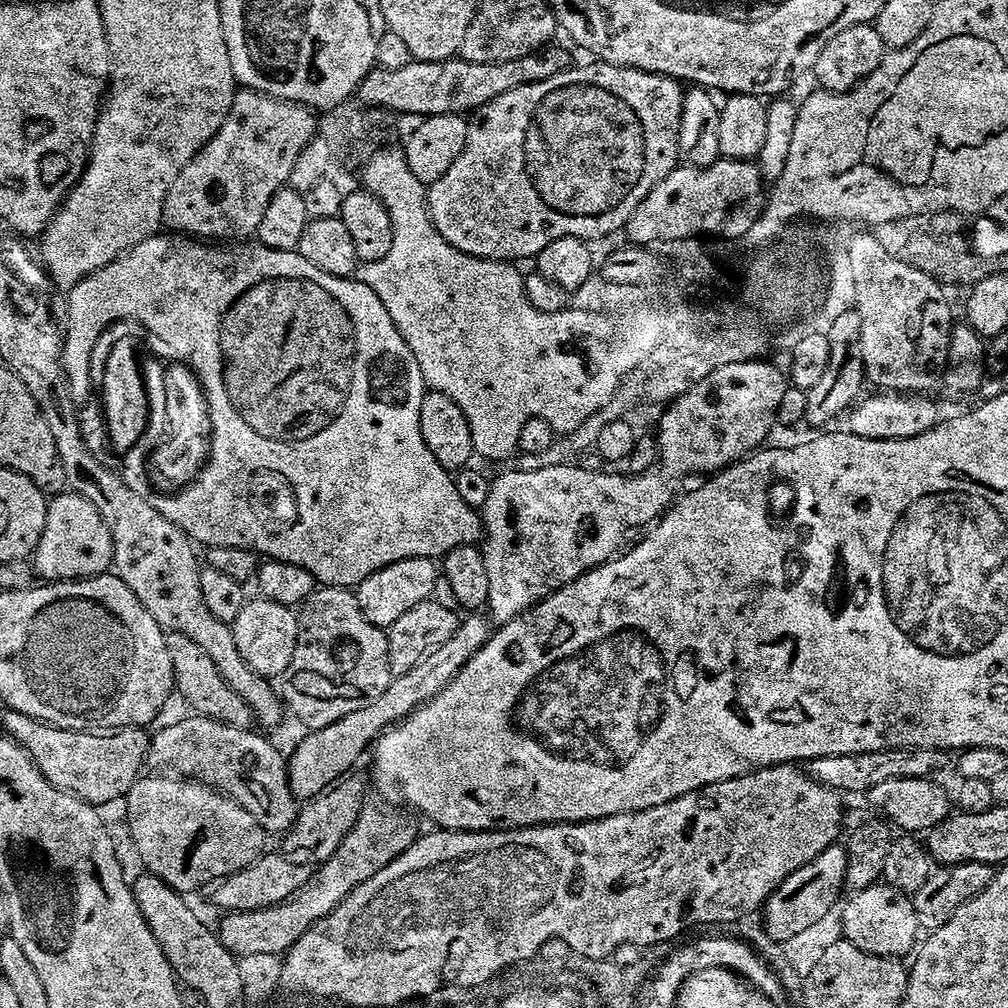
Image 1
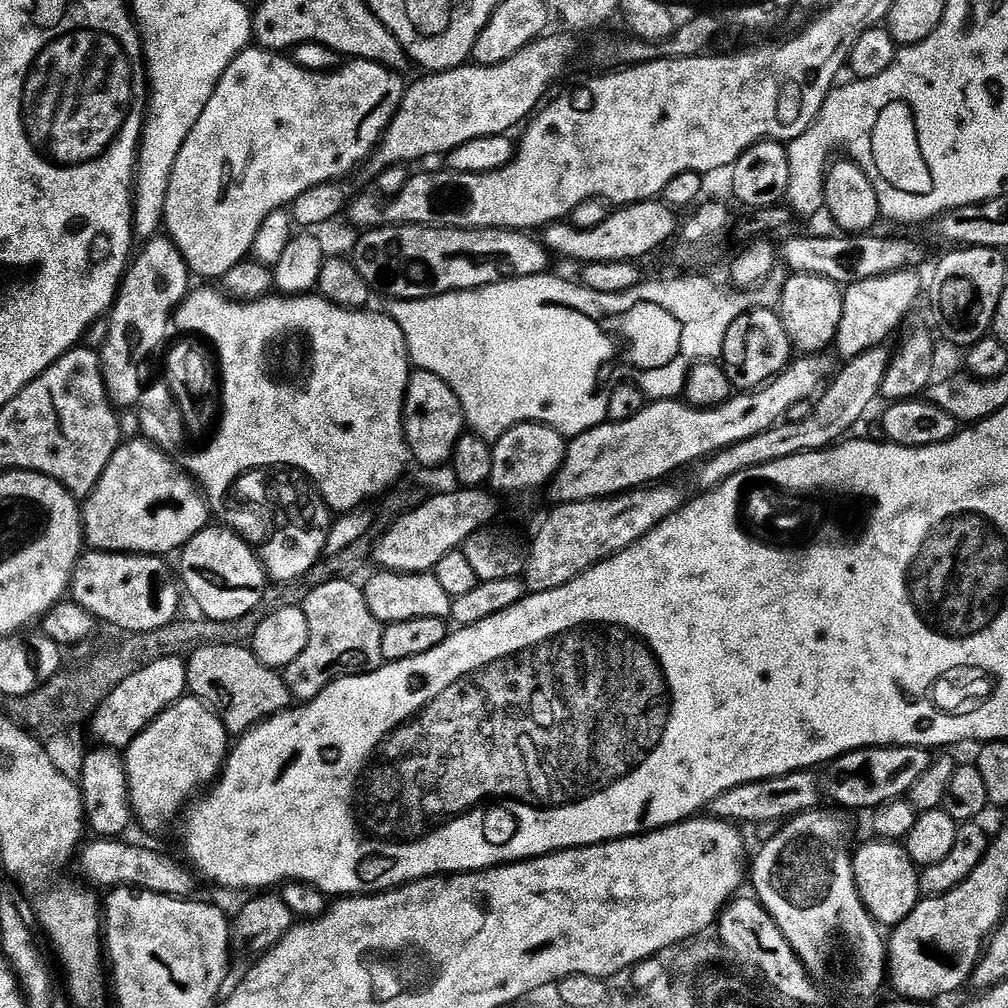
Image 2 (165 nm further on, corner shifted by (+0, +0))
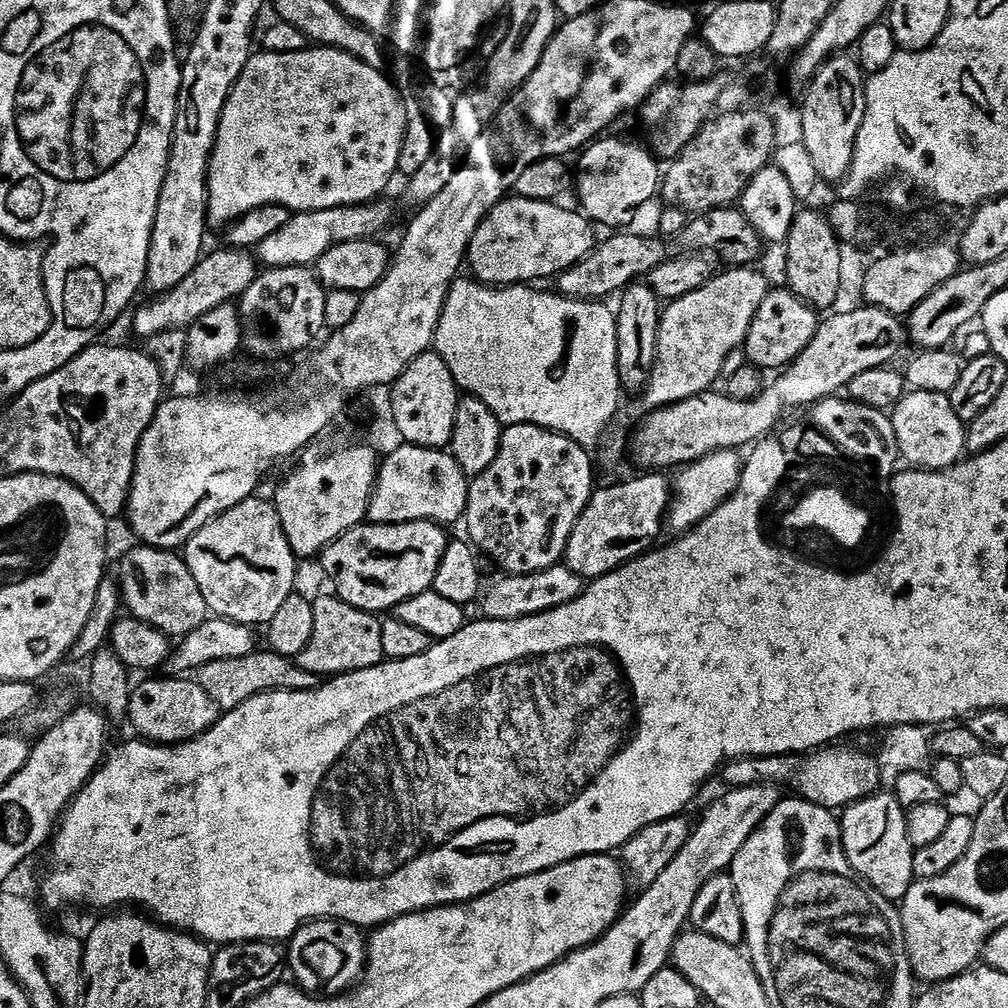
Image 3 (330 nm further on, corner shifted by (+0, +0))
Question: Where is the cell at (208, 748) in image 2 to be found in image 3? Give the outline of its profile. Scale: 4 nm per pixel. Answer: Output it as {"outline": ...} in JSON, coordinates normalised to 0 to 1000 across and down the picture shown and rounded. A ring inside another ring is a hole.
{"outline":[[[143,673],[139,680],[130,684],[127,692],[127,708],[126,713],[131,714],[131,718],[135,721],[134,729],[142,732],[152,738],[183,738],[187,734],[196,732],[202,726],[207,726],[212,721],[214,715],[218,713],[220,704],[212,696],[212,692],[208,692],[208,688],[204,688],[204,685],[200,685],[200,681],[190,673],[171,673],[175,675],[151,675],[155,673]]]}

